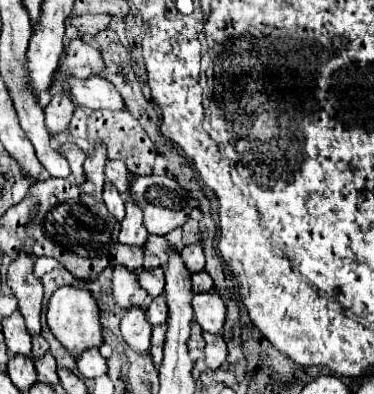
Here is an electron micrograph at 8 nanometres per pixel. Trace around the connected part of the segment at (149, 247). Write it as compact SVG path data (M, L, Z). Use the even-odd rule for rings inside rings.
M149 236L145 244L145 270L153 270L167 262L167 240L165 236Z

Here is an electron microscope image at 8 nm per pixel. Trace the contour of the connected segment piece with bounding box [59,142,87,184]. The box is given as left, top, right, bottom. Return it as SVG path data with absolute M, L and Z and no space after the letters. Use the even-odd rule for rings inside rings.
M67 142L67 144L63 144L61 148L59 148L59 152L67 158L67 162L69 162L69 166L71 166L71 180L75 182L75 184L83 184L85 182L85 174L83 174L83 162L85 162L85 158L87 158L87 154L75 144L75 142Z

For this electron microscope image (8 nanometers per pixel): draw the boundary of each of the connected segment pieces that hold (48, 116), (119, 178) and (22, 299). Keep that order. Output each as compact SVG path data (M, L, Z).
M69 92L53 96L45 108L45 124L47 124L49 132L57 134L57 132L67 130L69 120L73 116L73 110L75 110L75 104L73 104Z
M109 160L105 166L105 176L107 176L107 182L111 182L119 190L121 196L129 190L129 170L125 162Z
M19 252L17 258L9 264L7 270L7 284L19 300L19 310L25 318L29 334L39 334L41 324L41 298L43 298L43 284L33 272L33 256L27 252Z

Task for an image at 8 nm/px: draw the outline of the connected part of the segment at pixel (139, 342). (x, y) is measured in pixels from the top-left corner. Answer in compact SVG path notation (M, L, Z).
M143 306L127 308L125 316L121 318L121 334L133 350L137 350L137 352L149 350L151 324L147 322L147 314L145 314Z

